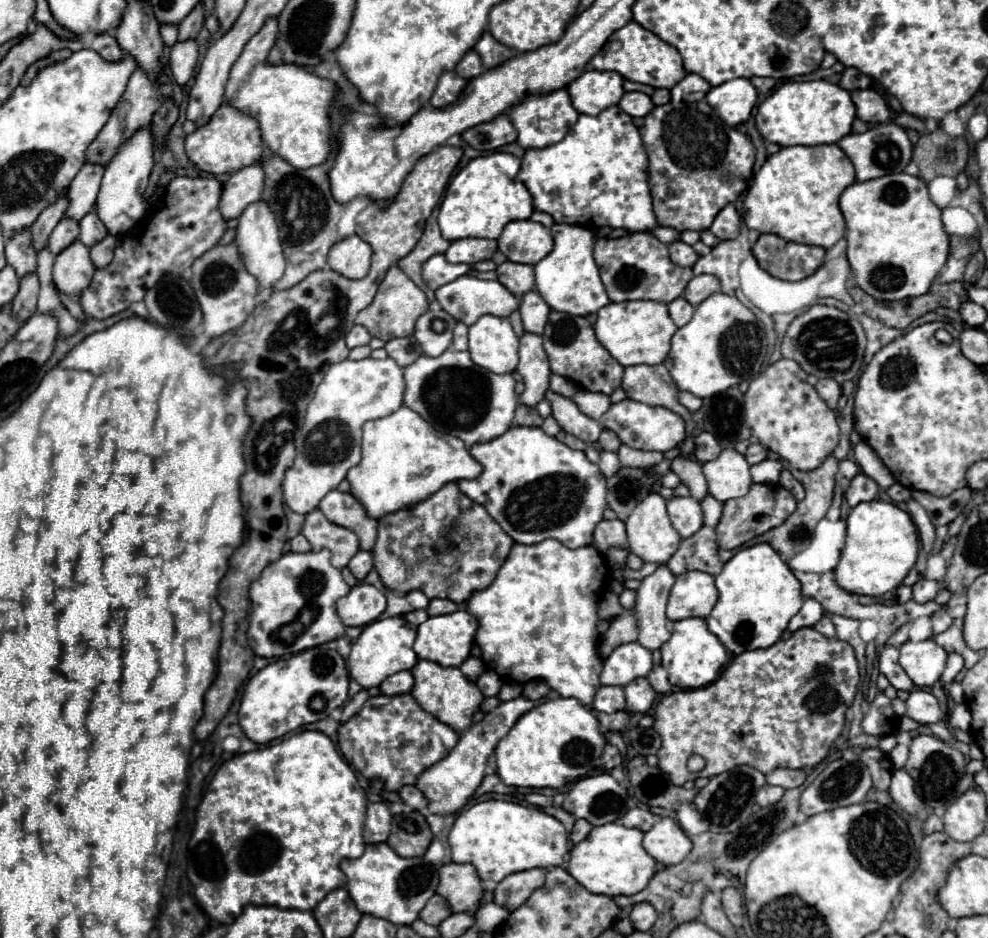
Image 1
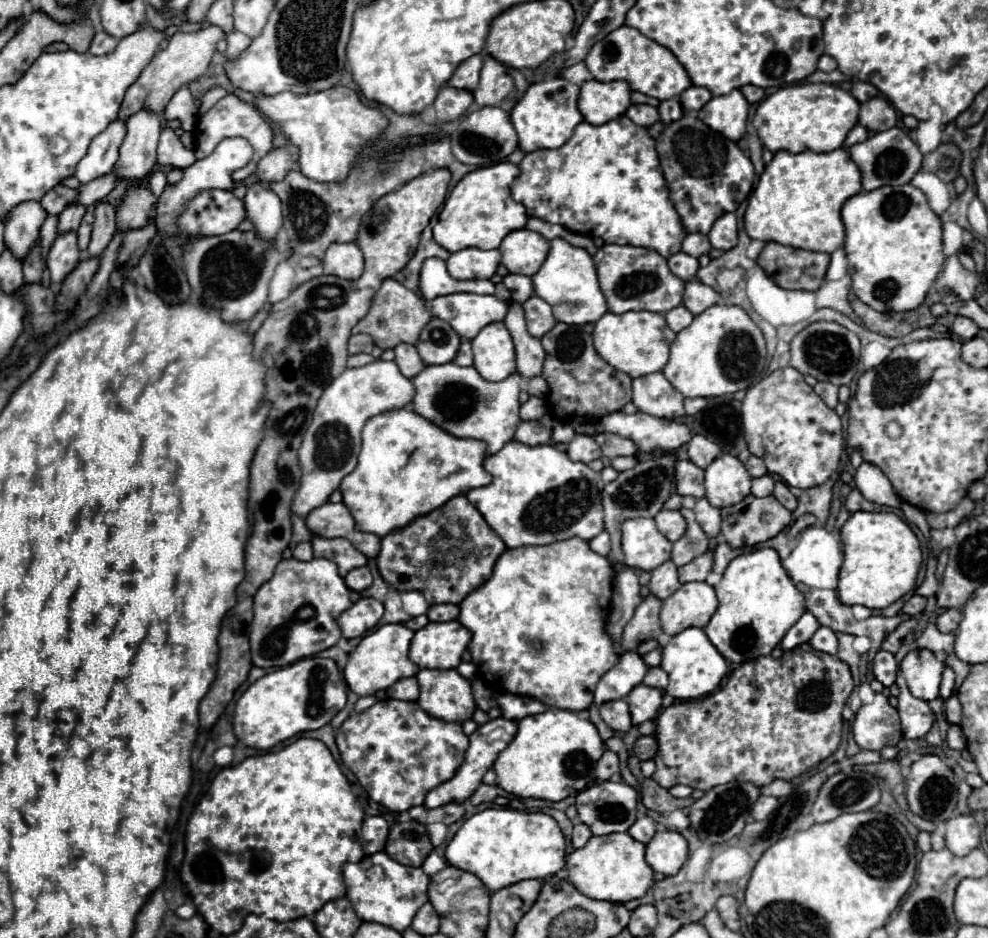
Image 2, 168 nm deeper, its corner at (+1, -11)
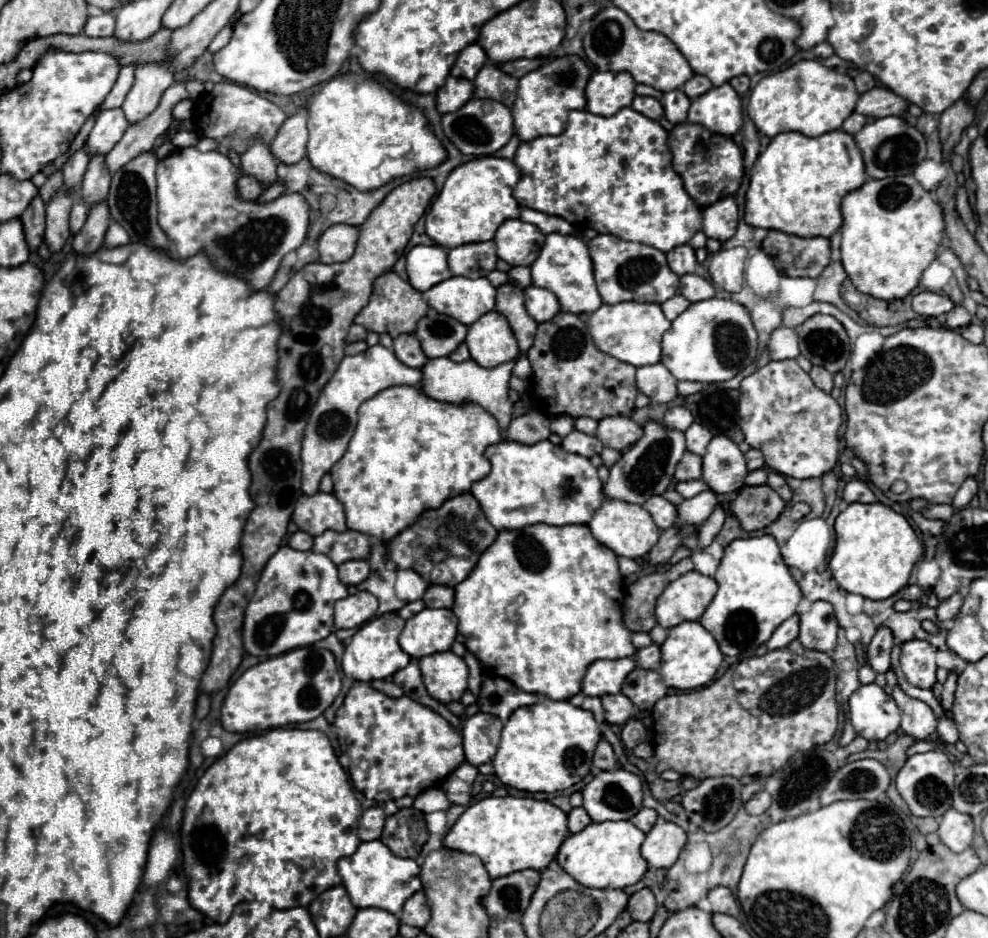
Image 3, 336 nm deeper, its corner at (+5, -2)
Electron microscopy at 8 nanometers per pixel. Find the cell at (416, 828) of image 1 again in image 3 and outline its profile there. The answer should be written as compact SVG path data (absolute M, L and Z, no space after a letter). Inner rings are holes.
M402 808L394 816L386 818L382 842L402 858L416 858L430 838L424 822L424 814L414 808Z

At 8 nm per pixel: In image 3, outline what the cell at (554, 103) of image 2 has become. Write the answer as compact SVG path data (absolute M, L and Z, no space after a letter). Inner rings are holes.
M556 56L550 64L526 74L520 80L518 96L512 106L514 130L520 140L528 142L538 136L558 136L562 134L568 114L572 108L586 108L584 88L592 74L592 68L578 56Z

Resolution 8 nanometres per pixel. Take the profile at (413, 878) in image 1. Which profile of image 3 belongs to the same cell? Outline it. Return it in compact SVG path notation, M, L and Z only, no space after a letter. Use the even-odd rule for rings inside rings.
M380 840L362 842L358 850L338 862L338 872L342 876L342 886L350 894L356 908L380 908L392 914L400 914L404 902L422 890L420 866L412 858L394 856Z

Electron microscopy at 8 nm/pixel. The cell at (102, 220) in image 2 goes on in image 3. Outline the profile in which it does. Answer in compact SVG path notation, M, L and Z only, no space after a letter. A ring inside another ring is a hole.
M104 156L90 158L82 184L84 186L80 190L80 196L88 206L94 206L94 204L106 200L106 194L110 190L110 174L104 166Z

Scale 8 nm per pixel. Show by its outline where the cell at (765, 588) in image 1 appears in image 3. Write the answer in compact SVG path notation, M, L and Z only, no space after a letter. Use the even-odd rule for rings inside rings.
M768 534L728 544L714 580L718 582L718 592L702 614L700 624L716 638L726 656L752 656L786 618L796 614L802 600L800 586L784 564L778 542Z

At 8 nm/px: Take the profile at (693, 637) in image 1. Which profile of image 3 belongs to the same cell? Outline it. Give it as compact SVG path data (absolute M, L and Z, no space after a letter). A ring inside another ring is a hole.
M682 622L668 630L666 642L660 646L662 650L662 668L660 676L670 688L678 690L694 690L712 682L716 670L720 668L724 656L718 648L714 636L700 622Z

